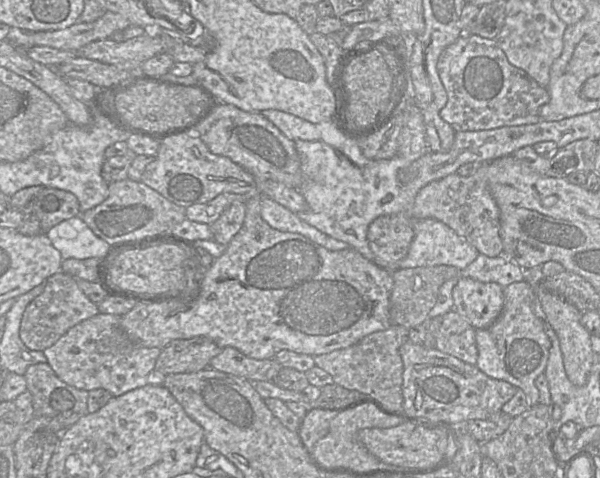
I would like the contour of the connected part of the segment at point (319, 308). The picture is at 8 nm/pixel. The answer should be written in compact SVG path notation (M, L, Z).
M254 194L247 198L247 201L245 202L246 215L241 229L226 246L224 253L216 258L207 270L203 268L199 272L197 288L191 297L182 301L170 300L161 303L137 302L128 313L121 317L121 328L132 342L148 348L163 349L173 340L205 337L216 343L221 349L225 347L233 347L245 356L257 360L274 358L281 350L289 350L315 357L335 350L347 348L357 343L365 336L377 331L387 330L392 325L389 318L389 302L391 291L393 289L392 272L367 260L358 251L351 247L331 251L301 234L281 232L273 229L261 217L260 200L260 194Z

